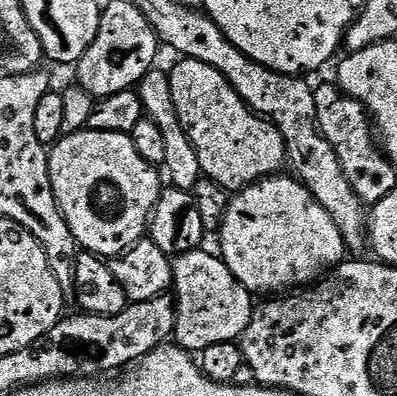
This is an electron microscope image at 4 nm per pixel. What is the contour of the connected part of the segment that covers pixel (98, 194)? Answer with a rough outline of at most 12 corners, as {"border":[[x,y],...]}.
{"border":[[129,135],[49,148],[58,209],[83,252],[123,255],[163,193]]}

